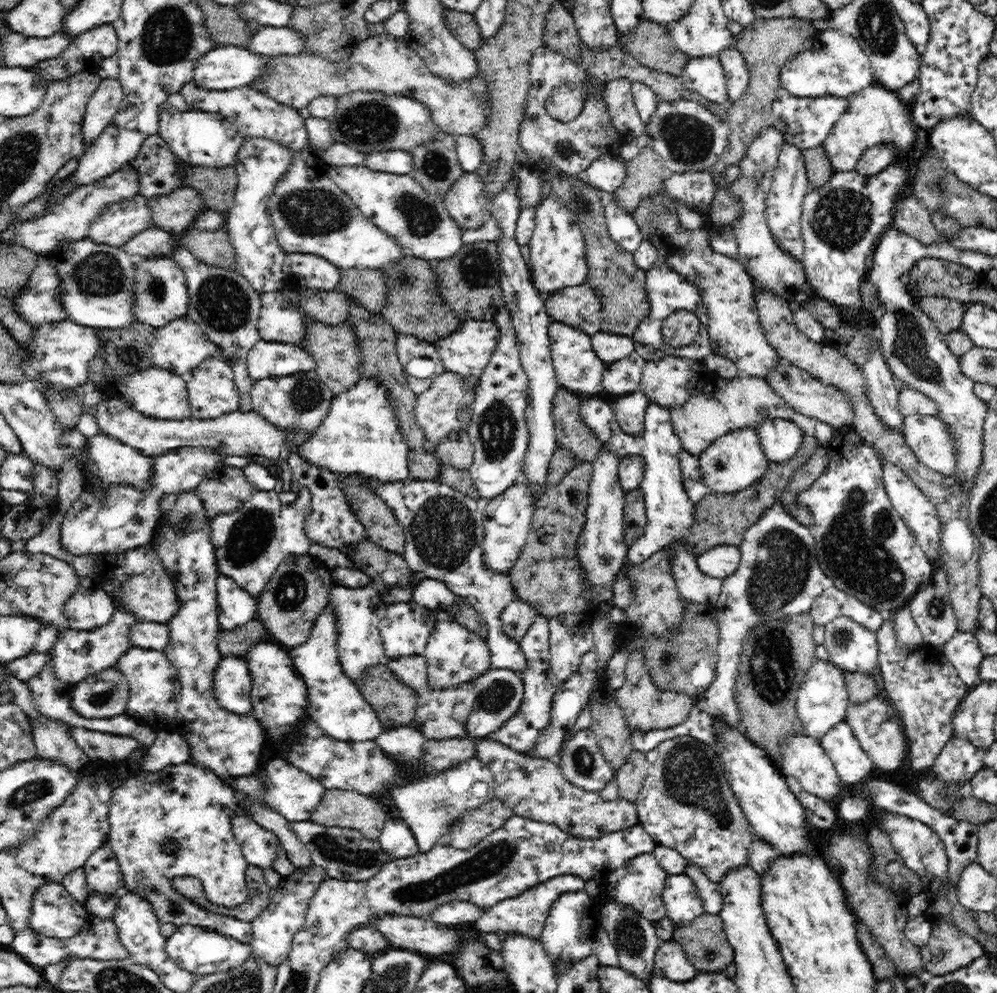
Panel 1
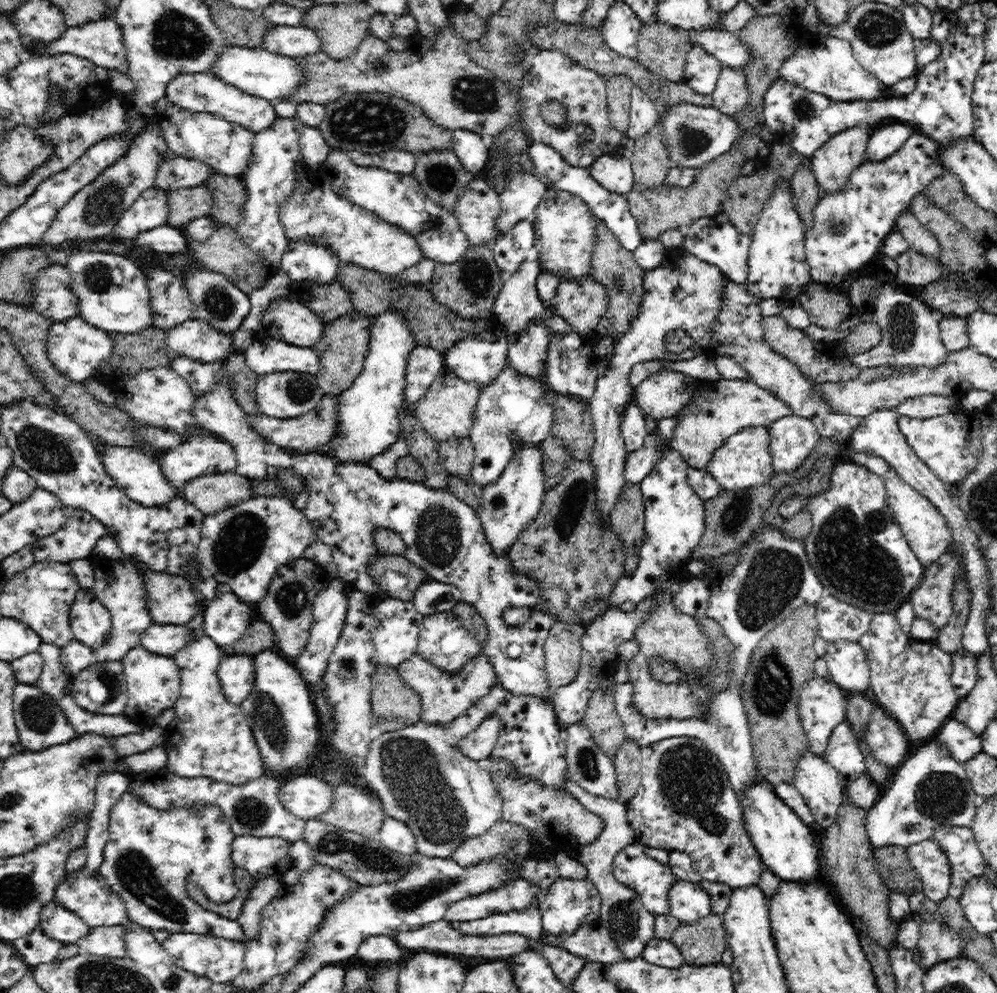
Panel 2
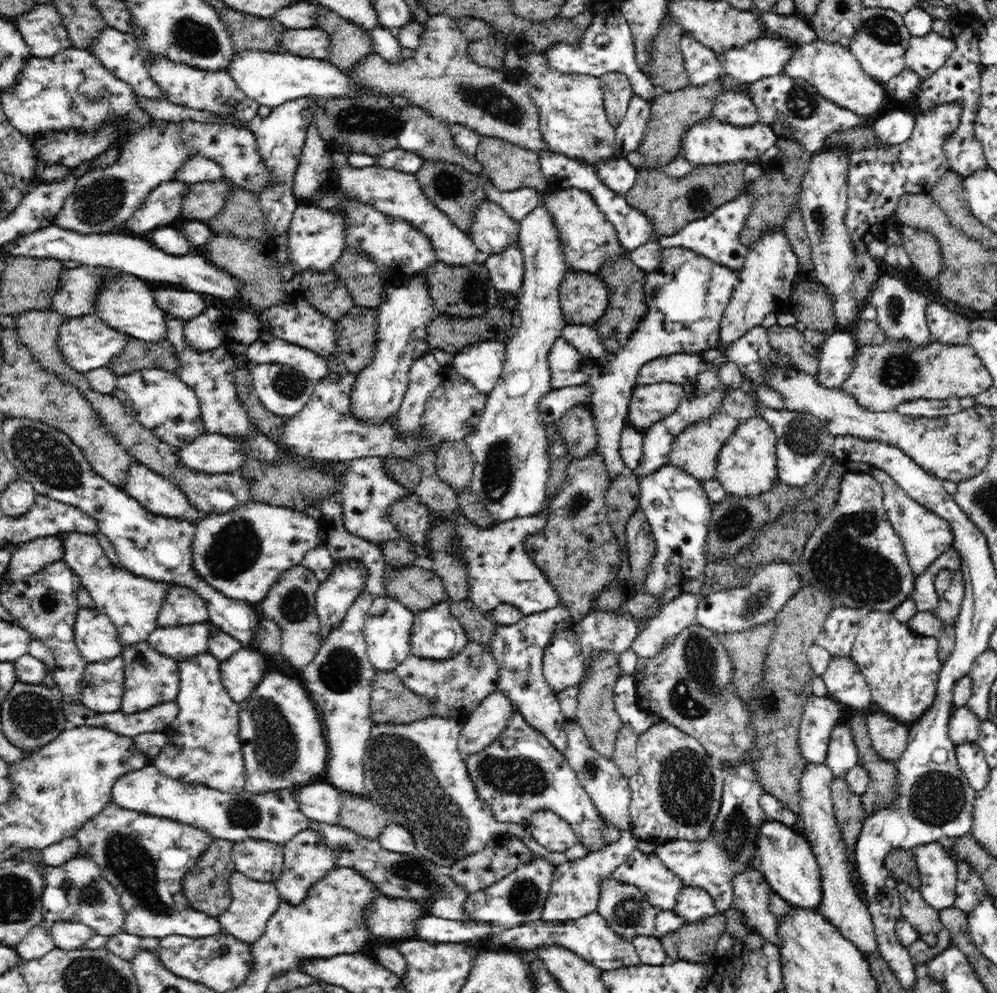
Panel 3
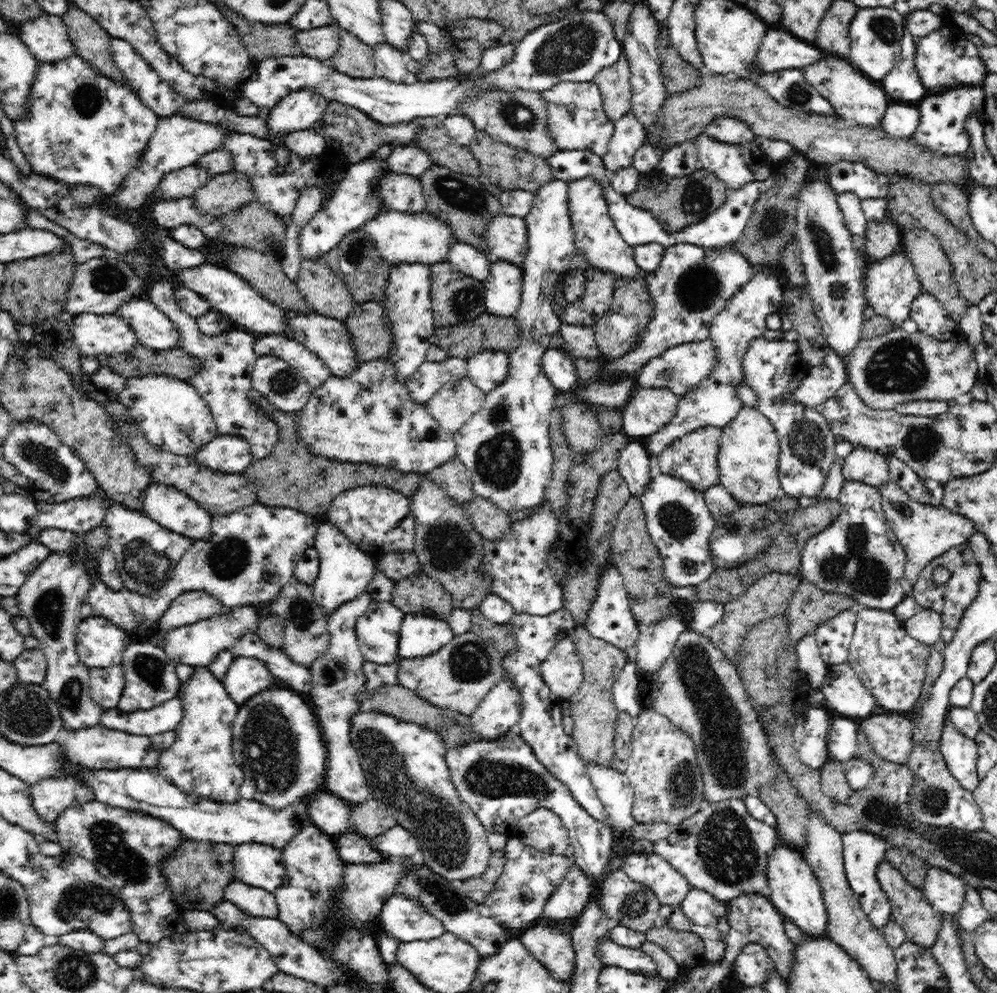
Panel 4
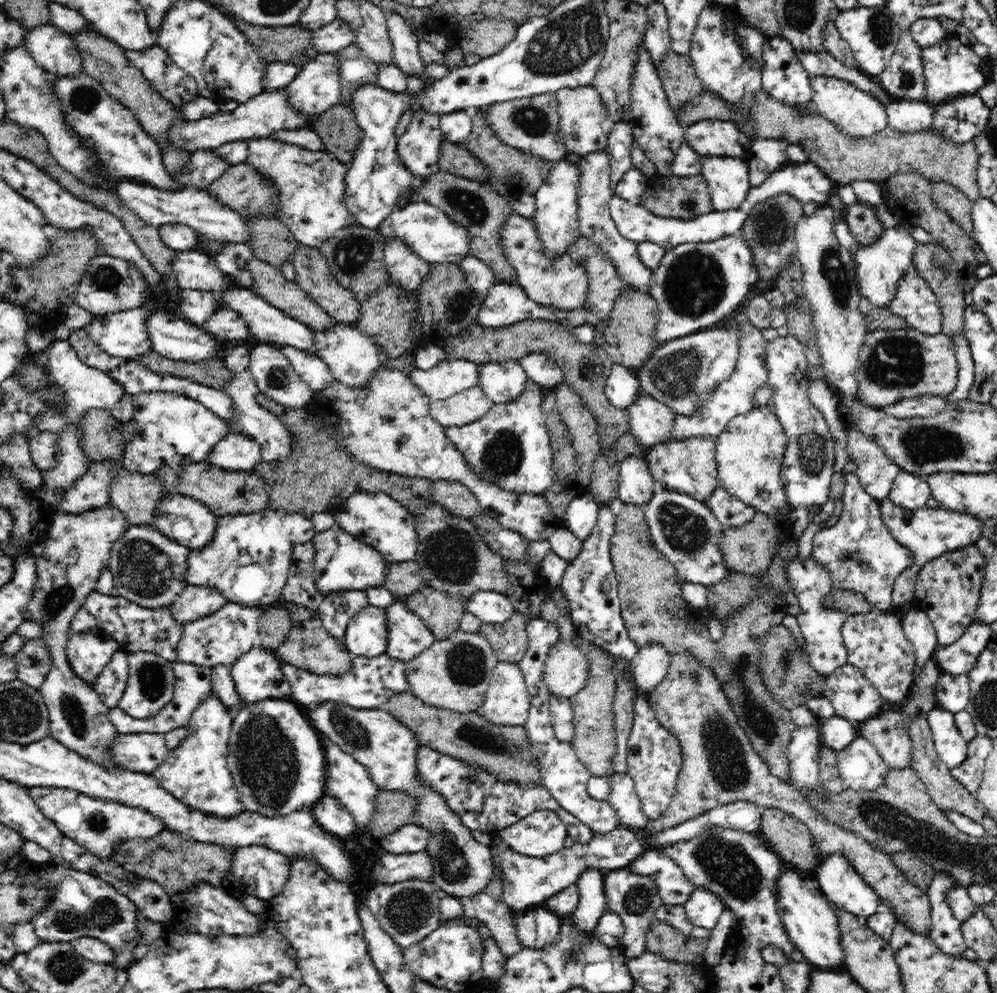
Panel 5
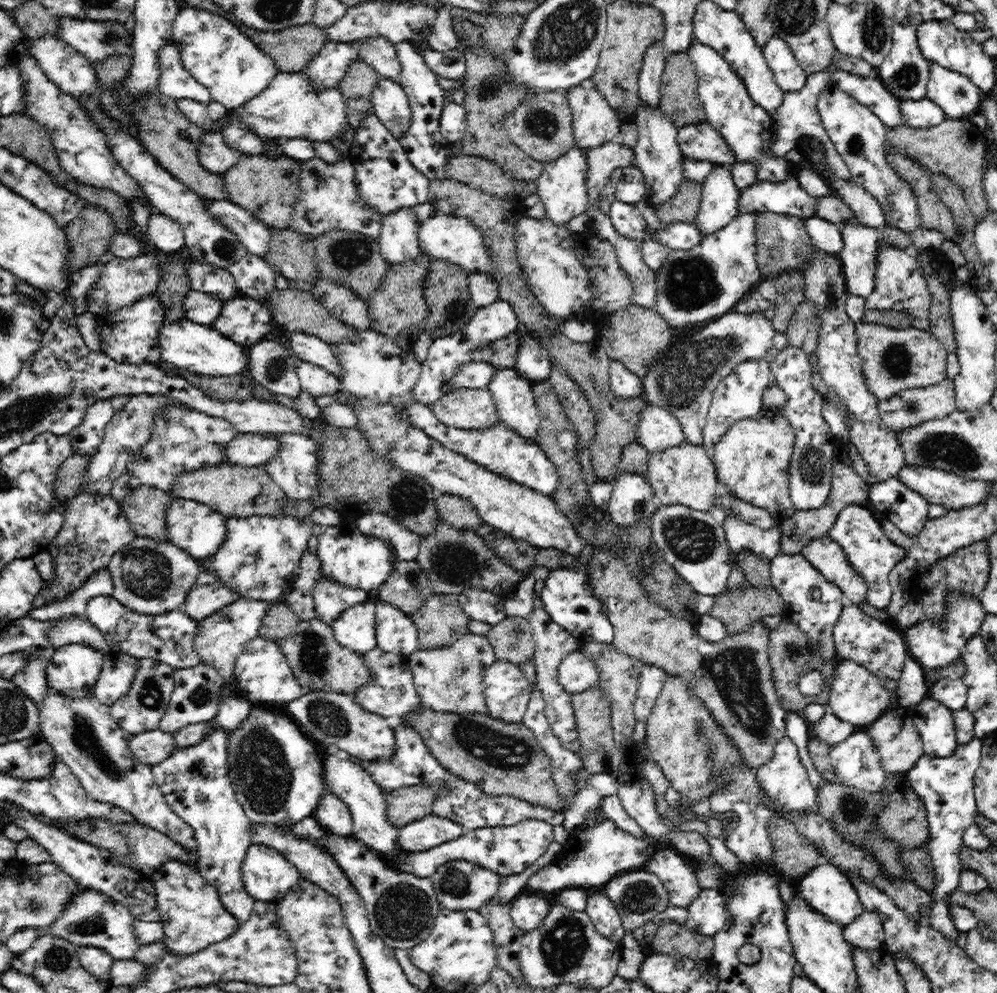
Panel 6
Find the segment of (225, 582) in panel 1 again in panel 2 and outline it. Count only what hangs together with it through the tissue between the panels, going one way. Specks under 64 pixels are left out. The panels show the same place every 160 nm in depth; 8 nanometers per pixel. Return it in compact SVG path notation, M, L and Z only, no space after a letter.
M220 585L218 594L207 603L203 615L203 631L222 649L243 638L257 613L255 605L242 602L231 588Z

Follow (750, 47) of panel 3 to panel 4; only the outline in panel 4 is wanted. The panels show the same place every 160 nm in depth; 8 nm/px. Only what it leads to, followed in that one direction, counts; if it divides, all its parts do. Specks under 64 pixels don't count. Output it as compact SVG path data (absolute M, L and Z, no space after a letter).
M772 27L762 38L754 67L763 73L802 69L818 62L823 53L814 44L801 41L780 27Z

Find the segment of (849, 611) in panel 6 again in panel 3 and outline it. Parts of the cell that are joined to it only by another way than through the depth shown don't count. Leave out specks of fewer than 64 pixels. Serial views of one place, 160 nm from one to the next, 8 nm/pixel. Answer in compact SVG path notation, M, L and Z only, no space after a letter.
M872 610L864 612L860 620L857 638L849 656L858 665L870 687L873 709L910 725L929 710L937 695L938 675L942 668L942 662L938 660L937 650L938 640L935 637L917 636L910 630L907 623L896 620L892 612Z

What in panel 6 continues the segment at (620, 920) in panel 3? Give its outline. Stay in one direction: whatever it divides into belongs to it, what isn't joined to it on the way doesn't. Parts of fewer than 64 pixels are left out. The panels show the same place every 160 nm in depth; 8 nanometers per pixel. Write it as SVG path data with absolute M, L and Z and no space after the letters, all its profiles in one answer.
M642 869L624 872L622 875L612 878L601 887L601 891L608 895L608 899L614 904L618 915L621 917L624 930L628 930L630 933L671 906L668 891L658 876Z

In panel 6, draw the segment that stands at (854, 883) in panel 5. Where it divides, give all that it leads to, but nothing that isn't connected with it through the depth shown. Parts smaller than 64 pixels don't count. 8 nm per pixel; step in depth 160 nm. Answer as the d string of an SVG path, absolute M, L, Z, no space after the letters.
M830 863L816 866L799 882L798 890L802 899L804 899L804 903L810 905L810 908L814 909L814 911L822 914L829 922L846 926L854 922L860 914L866 912L862 901L858 899L854 885L850 883L850 879L844 875L842 870Z

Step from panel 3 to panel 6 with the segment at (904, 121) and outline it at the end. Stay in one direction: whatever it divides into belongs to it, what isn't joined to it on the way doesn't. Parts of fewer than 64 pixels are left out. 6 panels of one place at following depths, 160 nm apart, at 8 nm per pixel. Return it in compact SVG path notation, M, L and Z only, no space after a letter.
M903 100L900 102L902 117L906 119L906 125L914 128L930 128L944 122L944 111L932 100Z

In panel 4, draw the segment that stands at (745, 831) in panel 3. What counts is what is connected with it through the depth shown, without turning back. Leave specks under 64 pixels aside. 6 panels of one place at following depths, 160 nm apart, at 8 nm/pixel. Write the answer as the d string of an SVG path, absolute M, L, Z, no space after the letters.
M744 797L729 798L708 803L694 816L683 820L667 838L654 843L654 853L682 874L692 888L709 892L713 898L728 905L744 892L755 892L767 898L771 895L768 859L779 842L774 826L748 814Z

